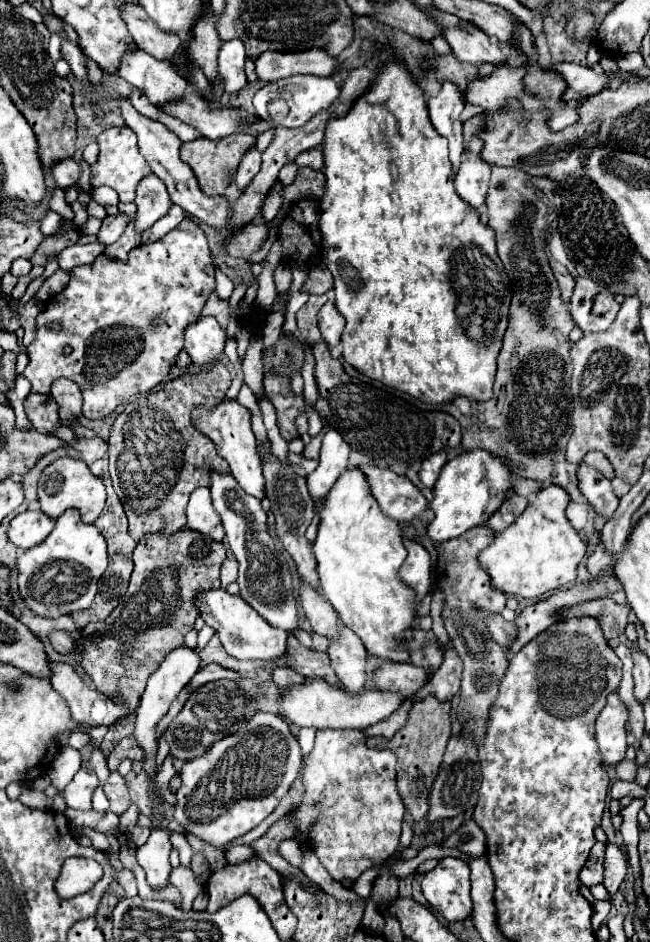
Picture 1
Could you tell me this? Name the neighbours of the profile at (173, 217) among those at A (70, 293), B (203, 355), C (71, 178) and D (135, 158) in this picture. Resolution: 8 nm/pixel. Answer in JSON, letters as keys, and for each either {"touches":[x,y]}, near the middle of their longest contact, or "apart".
{"A":{"touches":[166,233]},"B":"apart","C":"apart","D":"apart"}

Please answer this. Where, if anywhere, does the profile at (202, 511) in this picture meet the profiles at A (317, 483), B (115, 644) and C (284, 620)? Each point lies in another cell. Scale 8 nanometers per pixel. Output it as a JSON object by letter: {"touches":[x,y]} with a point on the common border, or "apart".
{"A":"apart","B":{"touches":[203,534]},"C":{"touches":[217,513]}}

